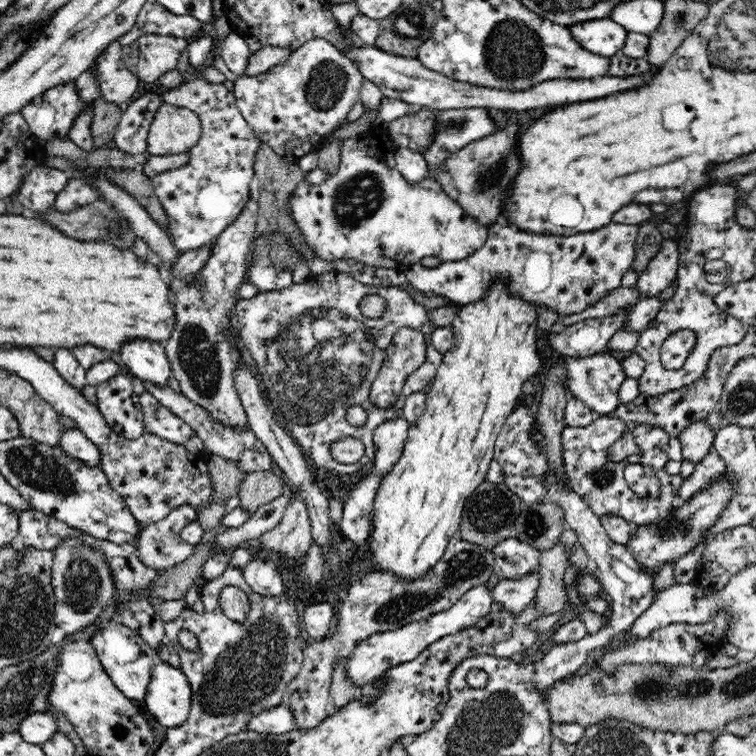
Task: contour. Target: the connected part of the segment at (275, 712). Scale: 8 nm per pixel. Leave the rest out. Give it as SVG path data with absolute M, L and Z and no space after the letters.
M287 702L268 708L249 720L246 731L266 734L285 734L295 730L294 711Z

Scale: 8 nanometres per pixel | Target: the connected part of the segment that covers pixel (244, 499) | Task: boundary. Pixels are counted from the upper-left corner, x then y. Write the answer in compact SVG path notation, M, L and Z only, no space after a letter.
M278 469L248 473L238 490L240 507L251 516L259 506L287 493L281 477Z

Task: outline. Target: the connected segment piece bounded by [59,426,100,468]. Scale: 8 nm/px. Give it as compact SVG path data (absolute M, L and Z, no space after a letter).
M76 426L62 432L59 444L71 458L76 458L83 464L93 468L100 466L98 447L91 440L88 440L86 435Z

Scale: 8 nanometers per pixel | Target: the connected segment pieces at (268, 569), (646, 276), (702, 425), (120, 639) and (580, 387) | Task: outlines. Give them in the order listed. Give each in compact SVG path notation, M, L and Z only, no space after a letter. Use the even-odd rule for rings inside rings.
M268 556L266 559L253 558L242 572L246 584L259 595L275 597L283 593L284 582L278 566Z
M667 238L661 245L660 251L648 264L648 267L638 276L636 287L640 291L640 300L658 296L660 292L664 292L677 277L678 266L678 244L676 239Z
M705 419L692 421L677 436L681 444L681 453L684 460L698 464L713 448L715 439L712 428Z
M110 620L95 630L90 641L96 649L100 663L112 683L116 684L118 691L133 701L144 701L153 666L158 661L155 651L150 648L150 645L139 638L138 632L130 630L124 623ZM120 664L124 664L124 666L120 666Z
M607 349L598 352L598 354L592 354L592 356L582 356L582 358L561 356L556 363L564 363L564 369L568 371L568 376L566 376L568 398L574 397L582 400L588 409L597 412L600 416L608 415L620 406L618 390L627 376L620 361L610 355Z

